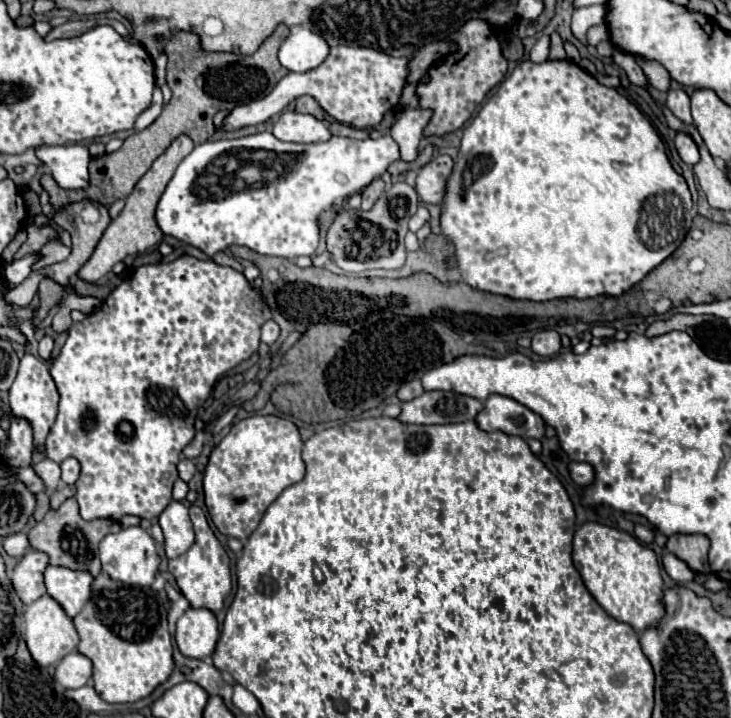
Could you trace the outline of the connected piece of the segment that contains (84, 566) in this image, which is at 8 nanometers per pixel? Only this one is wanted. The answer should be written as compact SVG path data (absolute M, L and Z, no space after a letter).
M74 498L64 500L58 510L48 510L46 516L36 522L36 526L26 534L30 548L44 552L50 558L52 566L64 566L70 570L84 570L90 572L92 576L100 574L100 558L98 558L98 544L100 540L110 534L118 532L120 524L114 520L82 520L78 514L78 504Z

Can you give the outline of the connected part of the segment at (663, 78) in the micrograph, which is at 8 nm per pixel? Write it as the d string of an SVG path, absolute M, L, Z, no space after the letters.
M634 58L638 62L638 66L644 70L644 76L648 80L648 84L656 90L670 90L672 86L672 78L670 74L666 74L664 66L658 66L658 62L646 62L646 58Z

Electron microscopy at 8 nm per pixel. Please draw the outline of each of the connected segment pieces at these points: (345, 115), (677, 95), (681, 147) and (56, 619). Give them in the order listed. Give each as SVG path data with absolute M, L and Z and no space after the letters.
M334 46L330 48L328 58L322 62L322 66L308 70L304 74L288 72L276 88L260 100L254 100L250 104L240 104L228 112L228 116L222 122L222 132L234 132L246 126L258 126L266 122L268 118L282 112L292 100L308 94L312 96L320 108L330 114L334 120L354 126L354 128L374 128L384 112L392 110L398 104L400 90L404 86L406 78L406 58L394 58L382 52L376 52L372 48L354 48L354 46Z
M682 88L668 92L666 106L670 108L670 112L672 112L678 120L682 120L682 122L686 122L686 124L692 124L692 116L690 116L690 98L688 98L688 94L686 94Z
M676 134L674 142L676 142L676 150L678 150L680 158L682 158L686 164L696 164L696 162L700 160L698 146L694 144L694 140L692 140L688 134Z
M46 594L26 606L24 622L26 622L24 624L24 638L26 638L28 650L30 650L32 658L38 662L38 666L42 666L42 668L48 668L48 666L54 666L56 662L60 662L66 654L74 652L80 642L72 620L66 616L62 606Z

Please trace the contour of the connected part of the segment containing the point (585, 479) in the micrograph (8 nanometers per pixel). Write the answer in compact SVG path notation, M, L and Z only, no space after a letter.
M570 462L570 476L578 486L590 486L594 482L594 470L590 470L588 462Z

